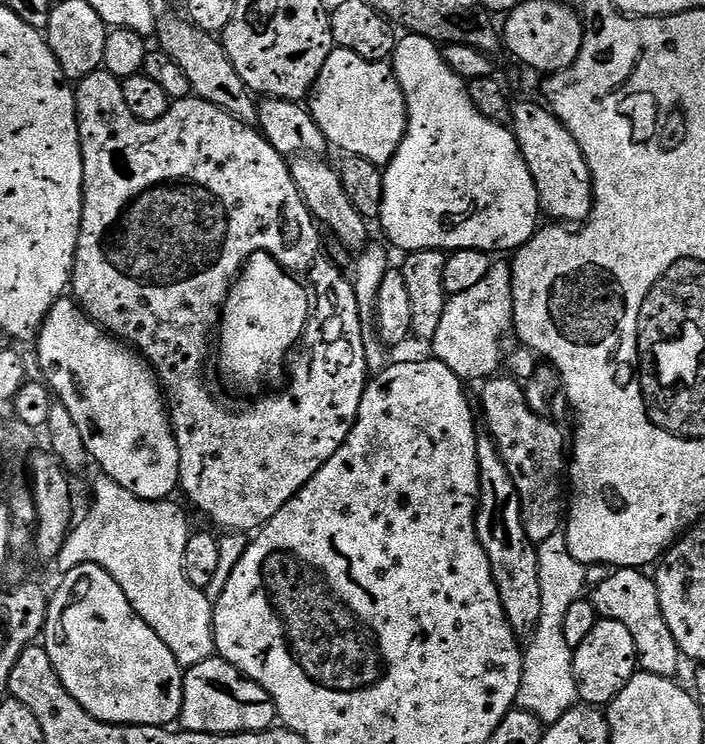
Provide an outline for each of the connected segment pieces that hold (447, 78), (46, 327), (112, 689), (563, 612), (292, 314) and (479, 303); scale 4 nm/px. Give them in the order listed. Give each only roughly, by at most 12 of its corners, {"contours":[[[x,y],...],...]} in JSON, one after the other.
{"contours":[[[435,40],[390,63],[408,125],[378,227],[515,253],[542,220],[511,127]],[[61,298],[35,337],[91,463],[167,501],[180,463],[139,352]],[[98,565],[42,646],[95,720],[172,726],[184,672]],[[558,531],[537,545],[541,617],[517,709],[544,726],[579,703],[567,611],[587,567]],[[248,259],[218,321],[220,368],[252,388],[300,336],[297,277]],[[512,267],[449,297],[433,357],[465,382],[501,369]]]}

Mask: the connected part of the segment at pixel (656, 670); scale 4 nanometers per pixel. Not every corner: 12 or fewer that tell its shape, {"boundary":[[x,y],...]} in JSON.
{"boundary":[[617,568],[590,599],[622,622],[639,667],[675,677],[682,653],[662,618],[655,579]]}

